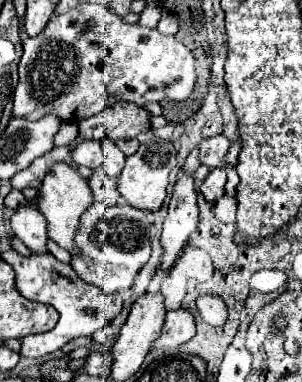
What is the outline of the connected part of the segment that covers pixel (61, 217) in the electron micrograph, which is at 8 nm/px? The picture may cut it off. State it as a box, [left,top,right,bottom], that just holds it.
[39,164,93,256]

